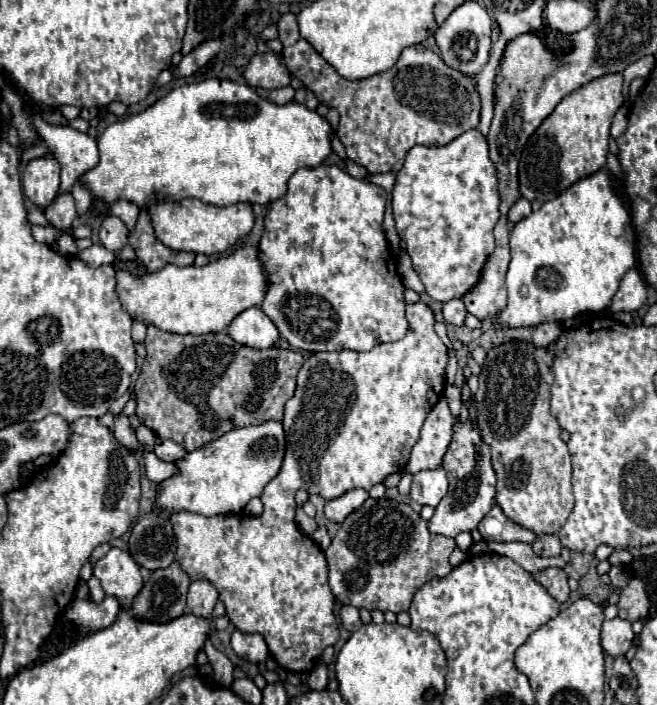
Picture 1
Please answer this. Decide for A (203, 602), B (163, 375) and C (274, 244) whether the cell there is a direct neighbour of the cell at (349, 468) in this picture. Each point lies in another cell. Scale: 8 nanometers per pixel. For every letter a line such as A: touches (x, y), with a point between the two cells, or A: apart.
A: touches (210, 582)
B: touches (295, 389)
C: touches (374, 345)

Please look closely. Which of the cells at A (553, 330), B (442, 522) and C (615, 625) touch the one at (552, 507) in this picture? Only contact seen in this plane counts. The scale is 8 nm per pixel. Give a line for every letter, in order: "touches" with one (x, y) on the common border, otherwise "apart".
A: touches (538, 345)
B: touches (491, 459)
C: apart

